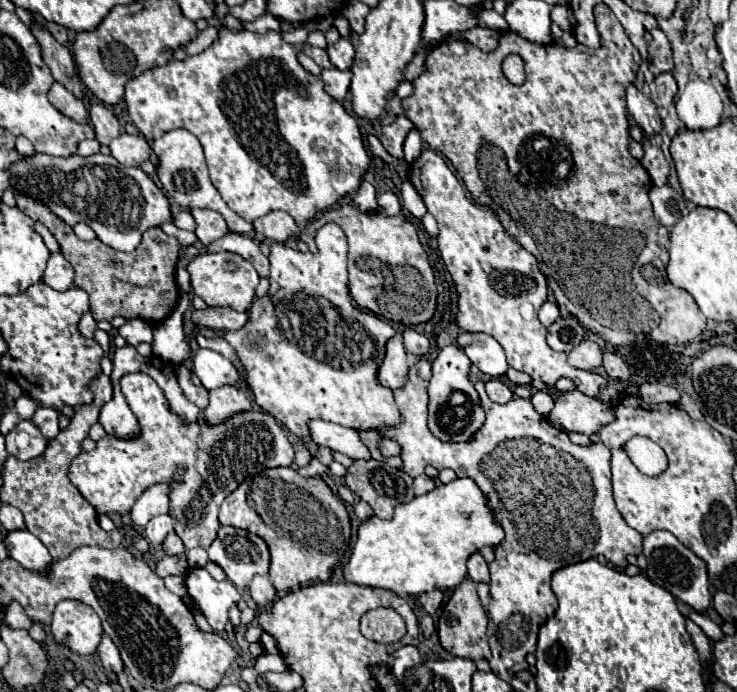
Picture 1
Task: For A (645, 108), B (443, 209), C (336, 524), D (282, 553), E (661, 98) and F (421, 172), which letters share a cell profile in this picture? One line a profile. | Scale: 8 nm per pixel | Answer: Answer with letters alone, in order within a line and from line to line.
A
B F
C D
E

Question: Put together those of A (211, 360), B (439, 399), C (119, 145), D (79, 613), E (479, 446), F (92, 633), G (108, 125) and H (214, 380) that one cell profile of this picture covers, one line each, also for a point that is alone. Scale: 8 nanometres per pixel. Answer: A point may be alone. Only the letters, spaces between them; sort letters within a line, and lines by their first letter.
A H
B
C
D F
E
G

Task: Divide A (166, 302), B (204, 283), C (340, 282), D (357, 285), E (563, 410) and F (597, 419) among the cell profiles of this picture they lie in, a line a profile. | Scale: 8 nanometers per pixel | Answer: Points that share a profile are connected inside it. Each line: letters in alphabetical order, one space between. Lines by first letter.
A
B
C
D
E F

